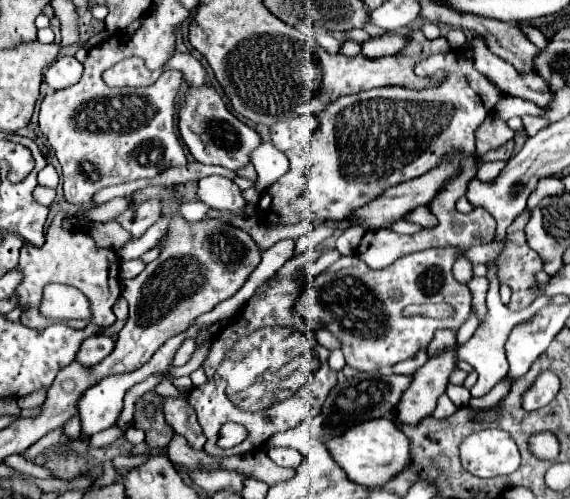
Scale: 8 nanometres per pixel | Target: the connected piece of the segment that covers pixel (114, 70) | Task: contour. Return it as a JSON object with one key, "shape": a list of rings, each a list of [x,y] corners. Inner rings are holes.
{"shape":[[[140,57],[122,59],[108,71],[104,71],[102,79],[108,87],[146,87],[158,79],[162,69],[150,71]]]}

